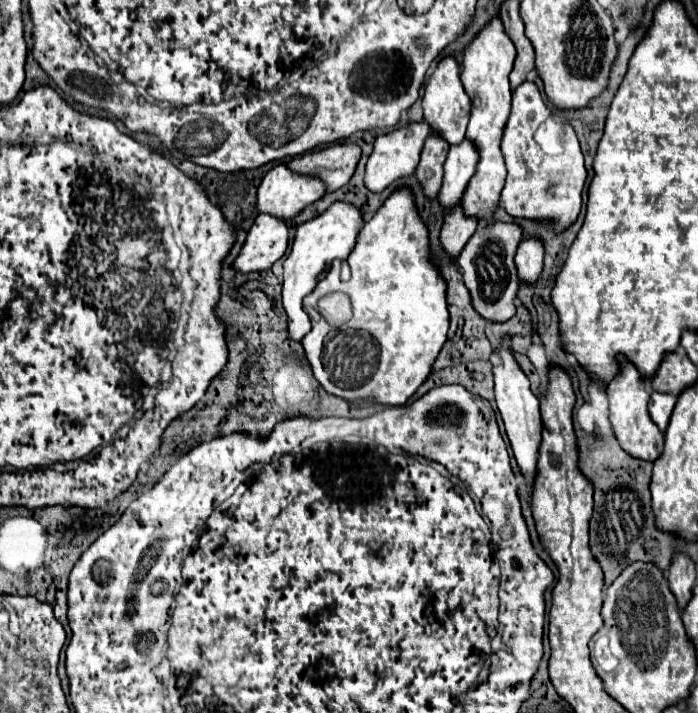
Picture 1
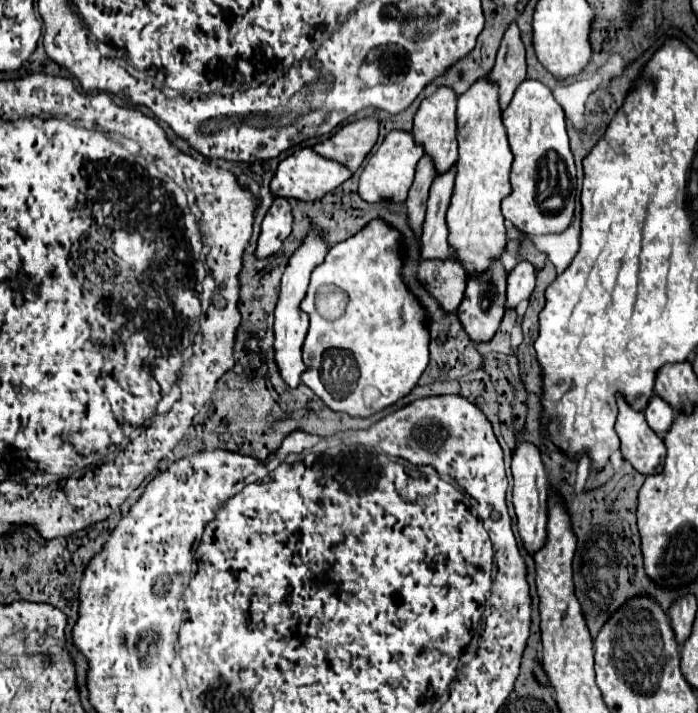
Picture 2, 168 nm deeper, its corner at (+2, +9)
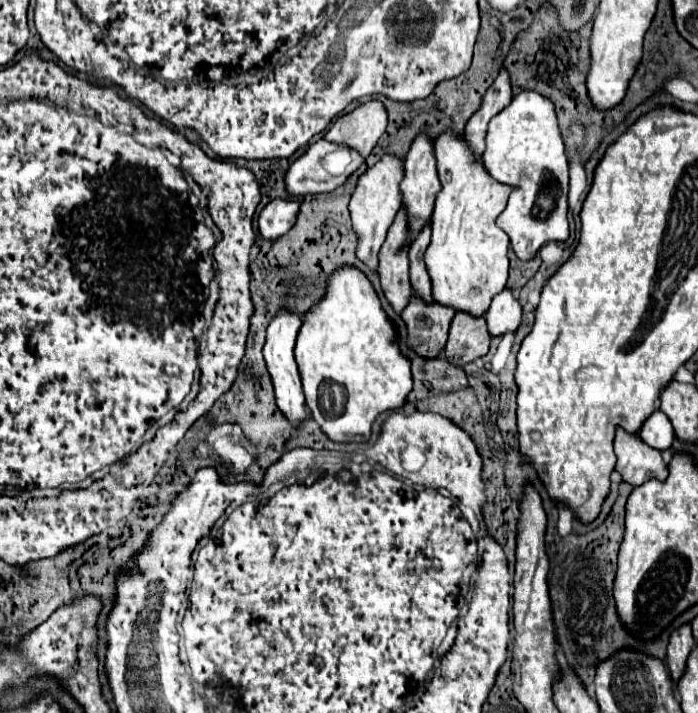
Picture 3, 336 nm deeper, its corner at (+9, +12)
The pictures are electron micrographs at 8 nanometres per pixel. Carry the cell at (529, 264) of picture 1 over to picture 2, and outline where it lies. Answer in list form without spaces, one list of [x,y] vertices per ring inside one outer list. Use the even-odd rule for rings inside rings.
[[[521,261],[511,275],[507,277],[507,301],[505,307],[507,309],[515,309],[519,303],[527,301],[533,293],[535,287],[535,269],[531,267],[531,263]]]

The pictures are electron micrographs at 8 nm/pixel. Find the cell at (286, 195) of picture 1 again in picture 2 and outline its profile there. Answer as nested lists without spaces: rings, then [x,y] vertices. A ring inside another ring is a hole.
[[[297,149],[293,155],[283,159],[277,167],[277,173],[271,181],[271,193],[285,199],[299,199],[299,201],[315,201],[345,183],[353,173],[337,161],[319,157],[313,149]]]

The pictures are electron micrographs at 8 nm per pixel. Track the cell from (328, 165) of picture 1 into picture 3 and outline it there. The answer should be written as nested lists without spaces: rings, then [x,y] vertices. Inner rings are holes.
[[[370,100],[340,116],[324,134],[324,140],[346,144],[366,158],[386,130],[386,108],[380,100]]]

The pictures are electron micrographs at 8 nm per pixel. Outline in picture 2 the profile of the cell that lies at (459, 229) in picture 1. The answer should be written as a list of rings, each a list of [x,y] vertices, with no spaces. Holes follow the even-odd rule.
[[[453,257],[447,261],[421,261],[417,281],[435,297],[443,311],[457,311],[465,293],[463,267]]]

